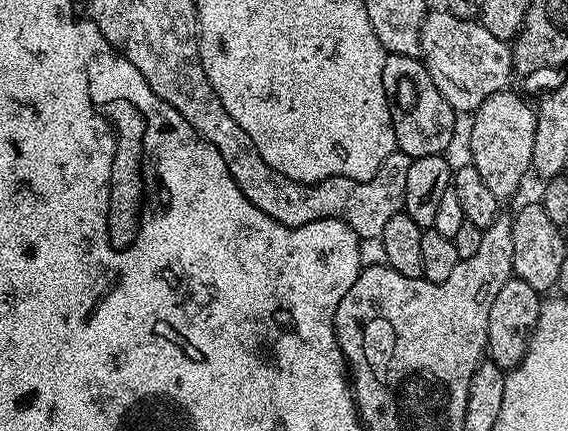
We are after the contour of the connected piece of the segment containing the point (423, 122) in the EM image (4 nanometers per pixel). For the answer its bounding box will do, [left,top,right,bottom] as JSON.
[384,54,456,159]

